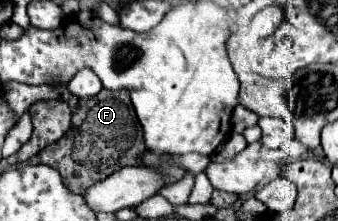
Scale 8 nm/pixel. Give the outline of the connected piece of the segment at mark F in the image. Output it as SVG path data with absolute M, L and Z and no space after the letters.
M100 90L96 96L80 100L80 110L72 116L70 134L62 136L58 142L46 146L38 156L32 156L24 164L48 164L58 168L64 184L74 194L86 194L86 190L114 170L122 166L140 166L138 156L146 150L142 128L136 118L130 90Z

